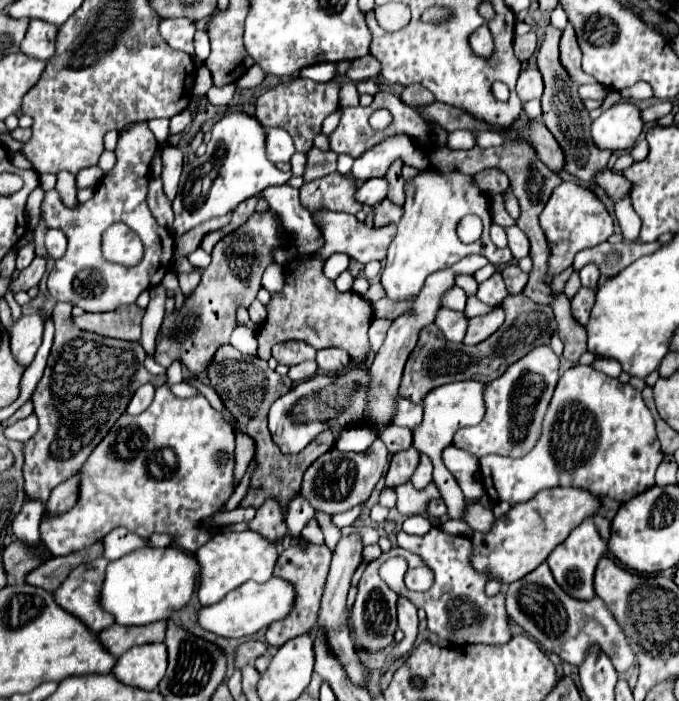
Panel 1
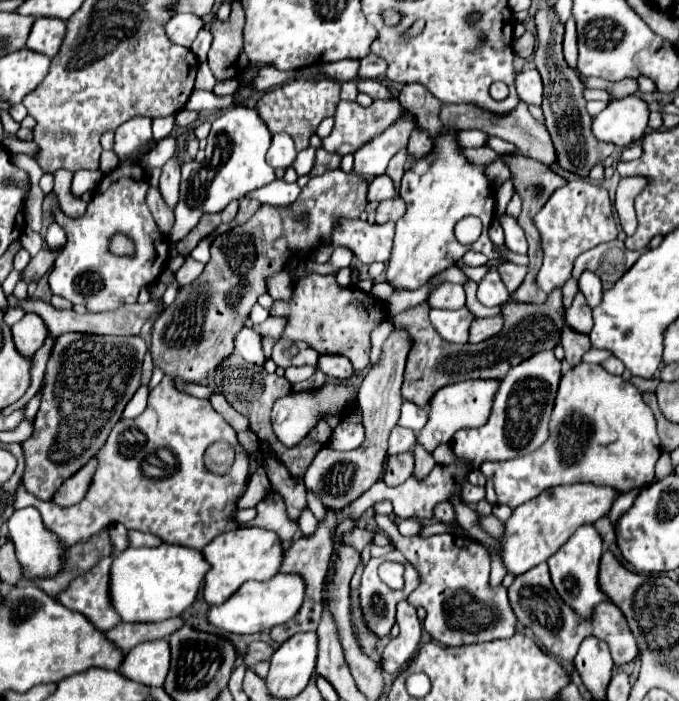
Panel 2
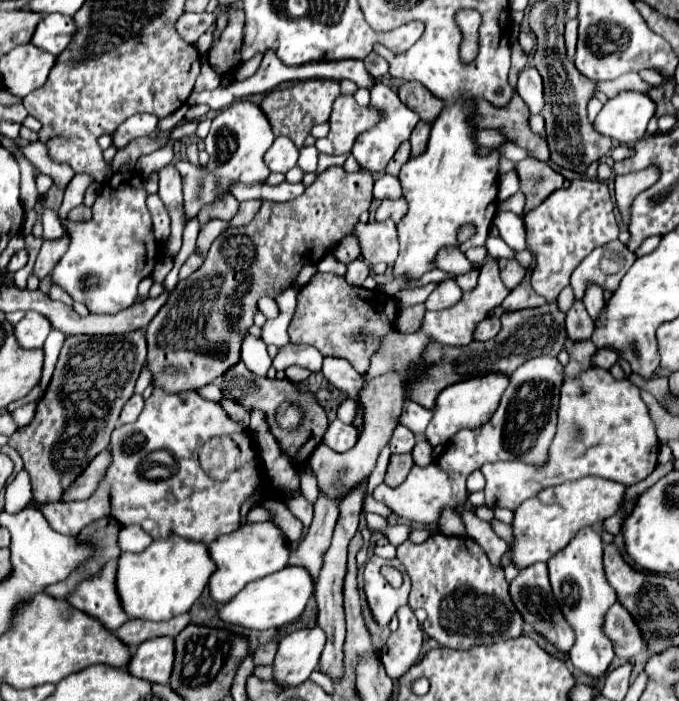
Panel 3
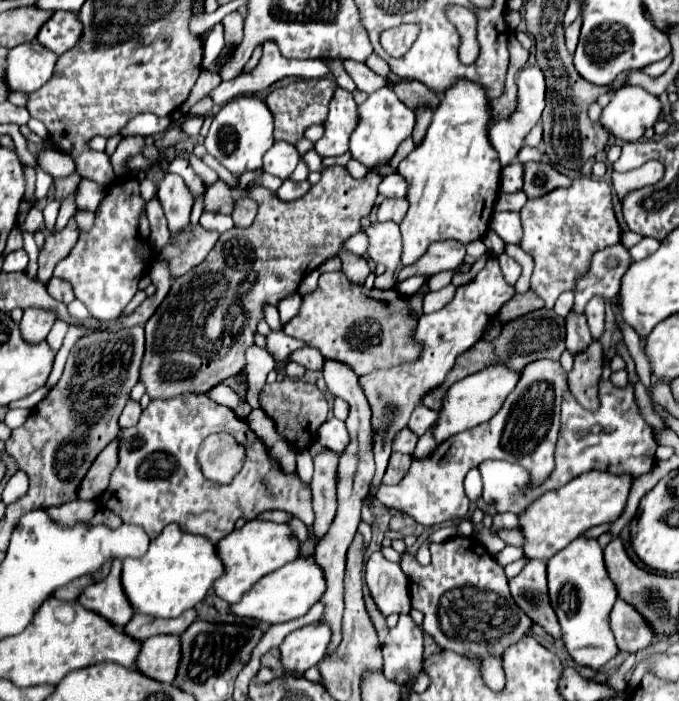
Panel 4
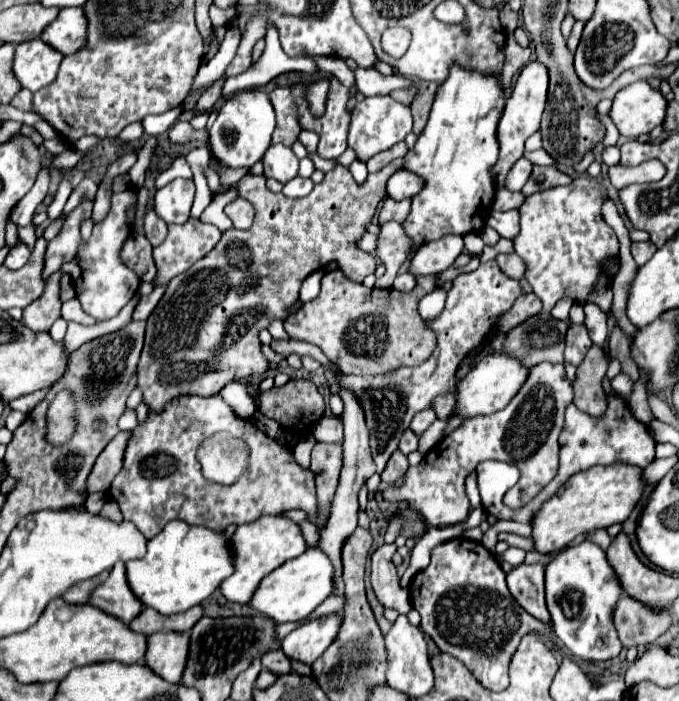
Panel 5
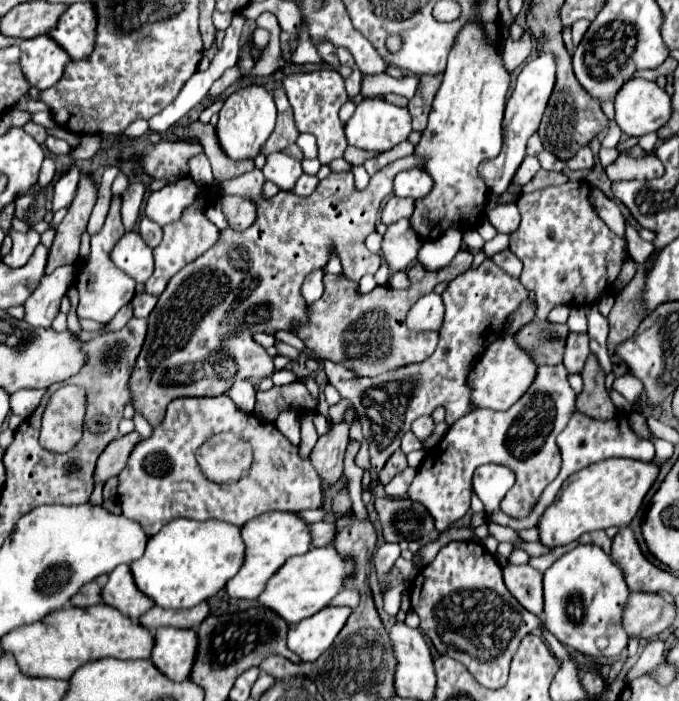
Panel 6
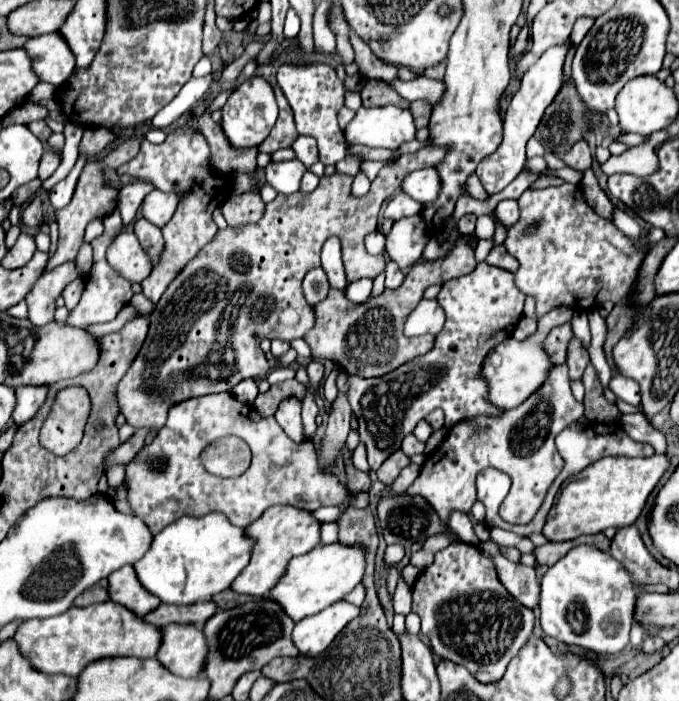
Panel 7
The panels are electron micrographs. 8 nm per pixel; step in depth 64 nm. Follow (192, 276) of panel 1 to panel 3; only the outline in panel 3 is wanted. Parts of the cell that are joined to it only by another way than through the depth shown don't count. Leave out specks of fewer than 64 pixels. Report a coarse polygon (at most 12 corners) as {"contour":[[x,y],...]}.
{"contour":[[194,254],[182,264],[180,280],[202,266],[204,258]]}

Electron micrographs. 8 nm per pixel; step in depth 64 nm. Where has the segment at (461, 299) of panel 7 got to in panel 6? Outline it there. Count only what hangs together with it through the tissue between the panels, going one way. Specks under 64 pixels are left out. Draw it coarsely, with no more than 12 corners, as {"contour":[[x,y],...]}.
{"contour":[[492,260],[456,276],[428,360],[362,378],[316,356],[380,472],[418,416],[474,410],[466,378],[528,298]]}

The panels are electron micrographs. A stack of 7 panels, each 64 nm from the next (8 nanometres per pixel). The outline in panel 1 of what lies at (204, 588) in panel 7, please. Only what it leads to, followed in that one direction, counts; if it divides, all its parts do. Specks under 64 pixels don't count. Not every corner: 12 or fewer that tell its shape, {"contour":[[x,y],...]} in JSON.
{"contour":[[176,548],[110,562],[98,604],[120,626],[188,604],[198,562]]}

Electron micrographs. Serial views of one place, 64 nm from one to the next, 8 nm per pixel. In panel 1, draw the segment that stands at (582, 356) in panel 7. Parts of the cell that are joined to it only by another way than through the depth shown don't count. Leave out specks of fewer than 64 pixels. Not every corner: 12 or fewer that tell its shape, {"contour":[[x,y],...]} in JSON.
{"contour":[[582,286],[572,298],[572,314],[580,324],[588,322],[594,296]]}

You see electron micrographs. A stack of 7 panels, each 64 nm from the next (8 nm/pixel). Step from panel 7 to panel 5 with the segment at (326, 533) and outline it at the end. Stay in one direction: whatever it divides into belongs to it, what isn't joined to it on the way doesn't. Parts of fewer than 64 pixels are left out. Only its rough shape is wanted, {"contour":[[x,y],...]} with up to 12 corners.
{"contour":[[300,522],[306,544],[316,546],[320,536],[320,526]]}

